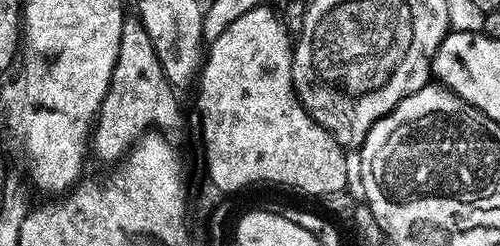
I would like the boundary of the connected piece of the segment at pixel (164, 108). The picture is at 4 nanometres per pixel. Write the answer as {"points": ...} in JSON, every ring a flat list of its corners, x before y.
{"points":[[136,18,123,19,120,54,112,72,110,88,104,94,104,102,92,129,93,159,95,156,96,159,113,165,121,161,151,130,180,127,182,108,174,95,175,89,166,81,160,58,142,24]]}

